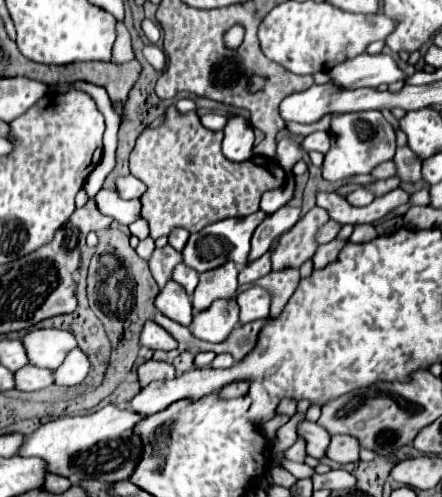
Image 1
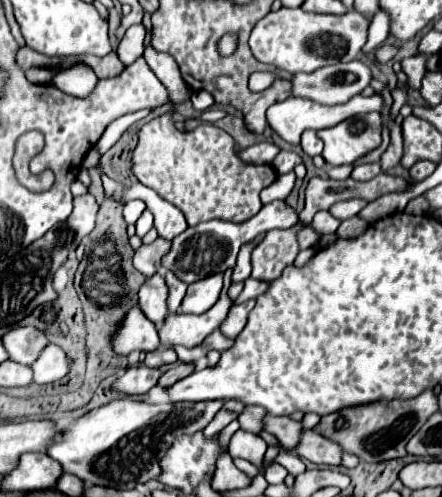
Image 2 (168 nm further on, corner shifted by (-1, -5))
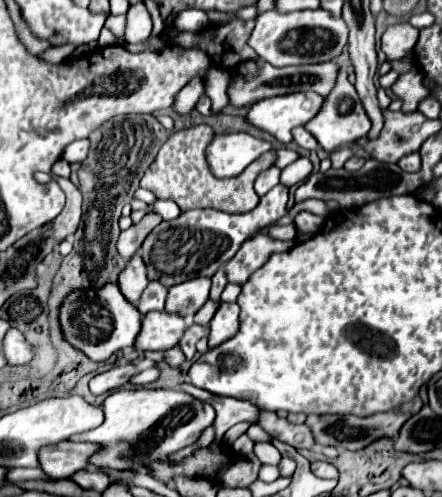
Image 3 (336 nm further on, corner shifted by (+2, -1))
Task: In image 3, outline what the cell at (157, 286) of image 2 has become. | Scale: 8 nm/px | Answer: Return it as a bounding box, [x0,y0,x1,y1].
[118,253,148,305]

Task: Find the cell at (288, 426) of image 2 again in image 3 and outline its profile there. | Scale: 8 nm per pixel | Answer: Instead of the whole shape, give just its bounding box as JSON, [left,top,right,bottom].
[180,383,258,443]

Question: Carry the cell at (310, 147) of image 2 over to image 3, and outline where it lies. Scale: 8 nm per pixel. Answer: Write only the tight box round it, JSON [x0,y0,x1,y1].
[292,127,318,149]

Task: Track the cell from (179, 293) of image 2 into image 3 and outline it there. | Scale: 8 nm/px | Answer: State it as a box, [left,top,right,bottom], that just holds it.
[136,283,168,315]

